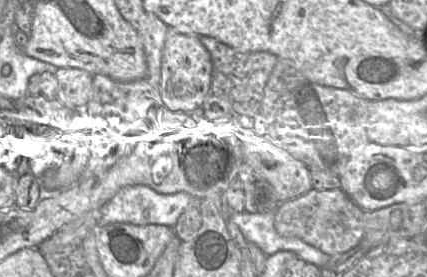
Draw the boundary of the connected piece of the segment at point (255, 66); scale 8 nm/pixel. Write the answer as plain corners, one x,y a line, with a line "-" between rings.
207,36
199,37
199,40
211,55
213,64
211,93
218,98
230,102
234,110
238,112
241,117
249,117
253,121
262,113
265,87
277,64
278,57
270,52
239,52
222,42

